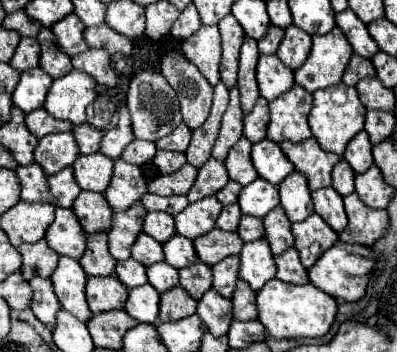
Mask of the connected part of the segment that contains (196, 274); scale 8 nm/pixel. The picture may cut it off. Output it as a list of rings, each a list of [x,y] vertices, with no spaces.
[[[194,263],[194,267],[180,269],[180,285],[198,301],[212,287],[212,269],[206,263]]]

